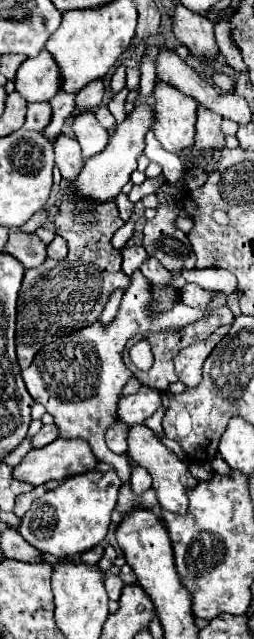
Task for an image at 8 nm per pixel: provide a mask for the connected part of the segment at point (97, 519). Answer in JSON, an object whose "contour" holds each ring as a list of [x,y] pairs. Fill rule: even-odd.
{"contour":[[[85,472],[69,476],[55,490],[43,494],[31,504],[21,520],[19,534],[41,552],[49,552],[57,558],[77,556],[105,540],[111,512],[117,506],[117,492],[119,478],[115,472]]]}

